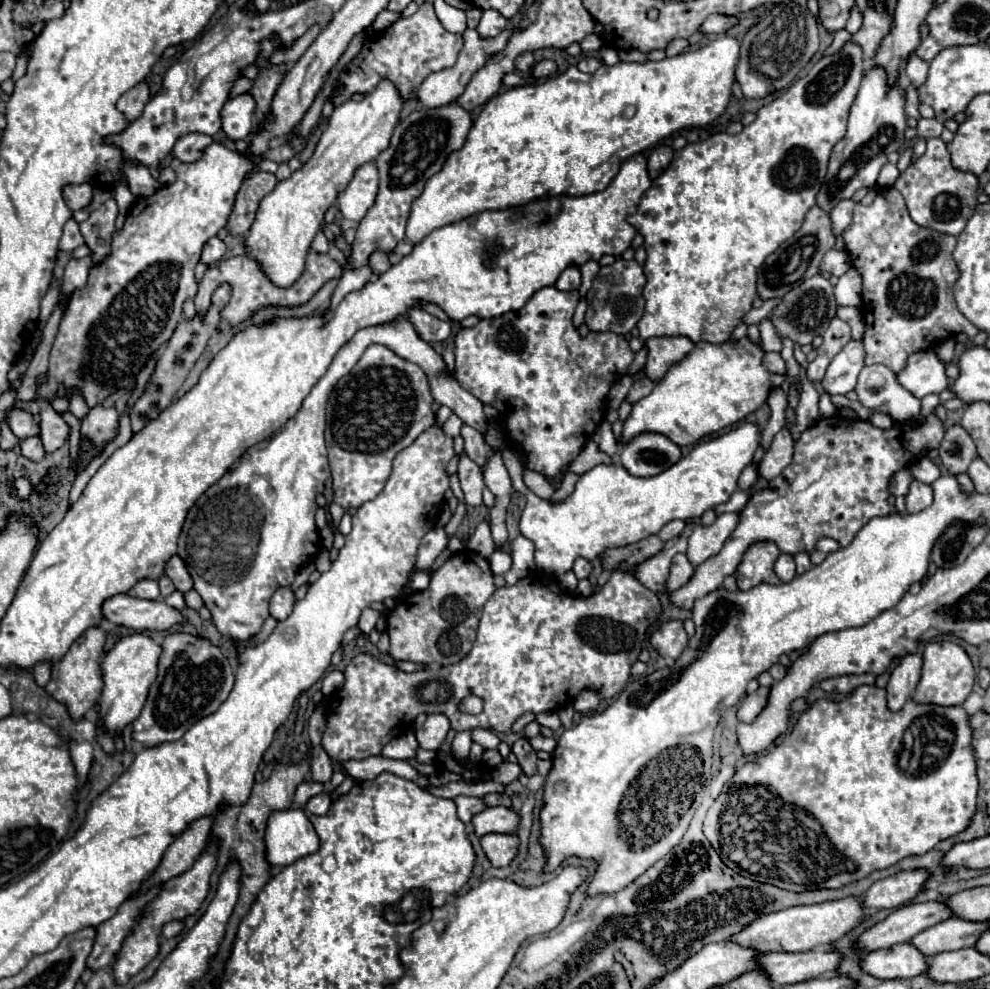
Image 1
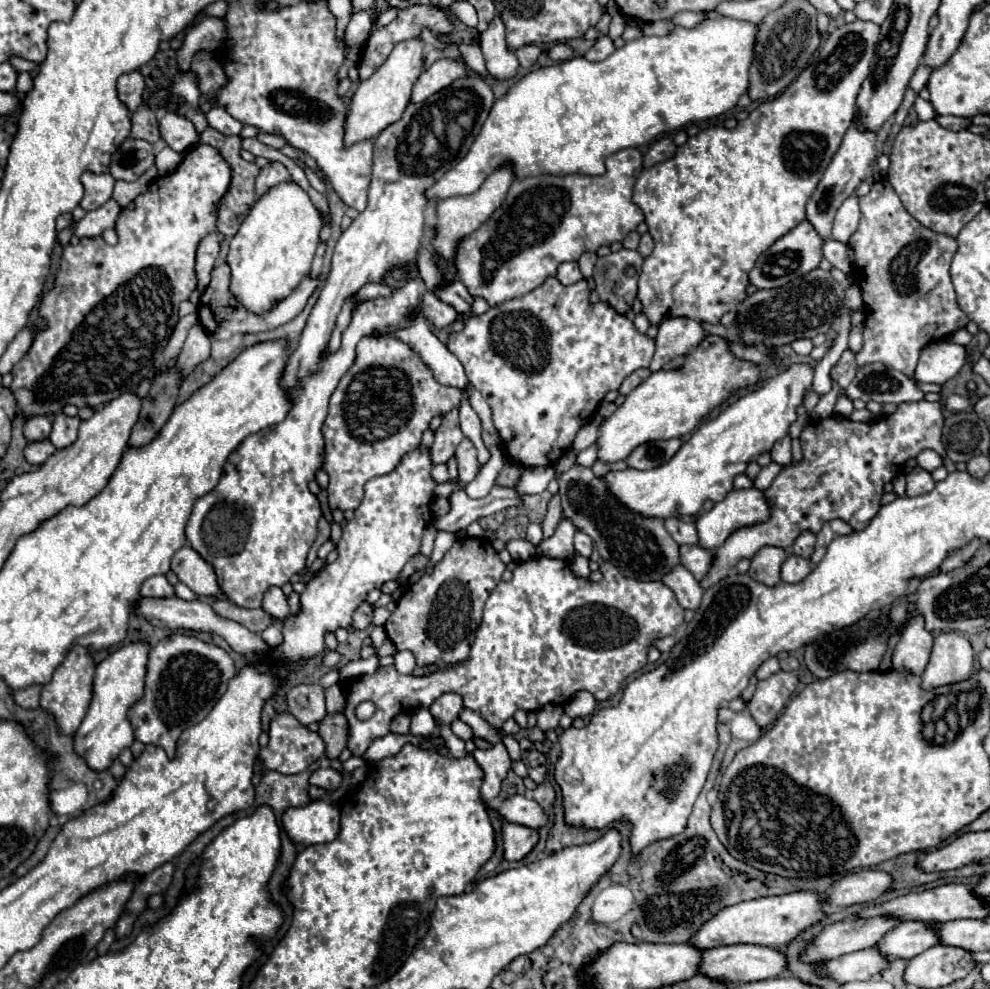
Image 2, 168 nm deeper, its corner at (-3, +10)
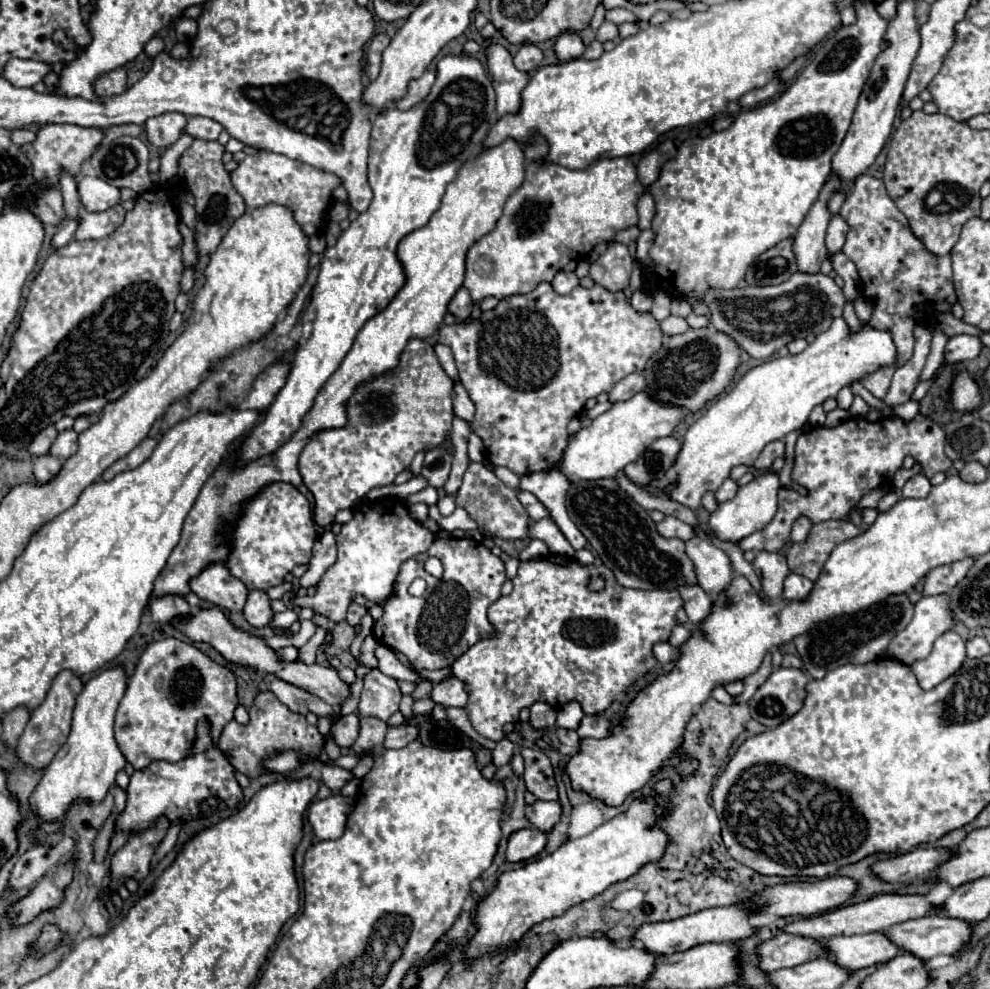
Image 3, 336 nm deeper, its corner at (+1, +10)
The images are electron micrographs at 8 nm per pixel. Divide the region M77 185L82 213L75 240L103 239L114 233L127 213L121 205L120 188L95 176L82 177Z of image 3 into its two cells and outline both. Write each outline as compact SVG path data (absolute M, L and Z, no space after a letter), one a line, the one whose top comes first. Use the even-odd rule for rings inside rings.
M85 176L78 181L78 193L82 210L101 212L121 204L121 190L112 184L97 179L95 176Z
M121 204L115 205L108 211L88 212L82 210L75 240L96 240L108 237L124 223L125 213L127 212Z

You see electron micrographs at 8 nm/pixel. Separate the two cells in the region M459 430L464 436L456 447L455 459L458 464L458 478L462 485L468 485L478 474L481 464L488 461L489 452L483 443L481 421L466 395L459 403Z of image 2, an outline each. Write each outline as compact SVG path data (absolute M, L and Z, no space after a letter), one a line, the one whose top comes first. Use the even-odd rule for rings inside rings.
M466 395L463 396L459 403L459 430L460 435L472 441L474 448L476 448L479 463L486 463L489 458L489 452L482 440L481 421L476 411L472 409Z
M463 438L463 441L456 447L455 457L458 464L457 479L462 482L462 485L468 485L474 480L481 468L481 464L477 459L476 448L474 448L470 439Z

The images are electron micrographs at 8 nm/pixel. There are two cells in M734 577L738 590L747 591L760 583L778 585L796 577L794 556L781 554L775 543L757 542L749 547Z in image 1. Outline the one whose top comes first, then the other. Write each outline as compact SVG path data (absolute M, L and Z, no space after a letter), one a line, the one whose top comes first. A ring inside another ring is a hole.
M763 541L751 545L734 573L738 590L747 591L760 583L781 583L774 570L779 555L782 555L781 551L773 542Z
M786 553L779 555L777 561L775 561L774 570L782 582L792 581L796 577L794 556Z

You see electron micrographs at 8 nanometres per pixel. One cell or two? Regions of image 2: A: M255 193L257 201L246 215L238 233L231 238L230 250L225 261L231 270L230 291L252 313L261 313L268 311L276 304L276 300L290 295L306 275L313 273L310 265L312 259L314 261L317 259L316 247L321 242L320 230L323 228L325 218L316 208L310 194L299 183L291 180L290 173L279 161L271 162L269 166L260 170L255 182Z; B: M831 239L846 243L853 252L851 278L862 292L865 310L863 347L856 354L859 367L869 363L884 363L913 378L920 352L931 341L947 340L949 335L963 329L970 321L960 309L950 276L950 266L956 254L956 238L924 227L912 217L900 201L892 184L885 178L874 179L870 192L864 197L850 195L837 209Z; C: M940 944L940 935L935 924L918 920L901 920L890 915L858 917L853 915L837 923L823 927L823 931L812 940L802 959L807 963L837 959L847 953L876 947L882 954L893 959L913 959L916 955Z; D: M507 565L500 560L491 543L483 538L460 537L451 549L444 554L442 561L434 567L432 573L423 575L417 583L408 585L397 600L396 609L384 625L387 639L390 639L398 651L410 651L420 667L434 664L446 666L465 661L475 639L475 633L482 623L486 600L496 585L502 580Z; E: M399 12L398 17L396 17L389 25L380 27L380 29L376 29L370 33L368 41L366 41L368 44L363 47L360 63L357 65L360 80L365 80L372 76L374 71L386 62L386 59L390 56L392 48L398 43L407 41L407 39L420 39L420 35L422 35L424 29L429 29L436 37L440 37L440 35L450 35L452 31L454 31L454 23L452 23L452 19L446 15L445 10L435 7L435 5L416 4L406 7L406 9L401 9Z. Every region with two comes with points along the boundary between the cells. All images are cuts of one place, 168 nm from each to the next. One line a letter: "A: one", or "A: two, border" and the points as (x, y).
A: two, border (291, 180), (277, 182), (257, 198)
B: two, border (859, 198), (860, 218), (847, 244)
C: two, border (901, 922), (896, 924), (875, 946)
D: one
E: one

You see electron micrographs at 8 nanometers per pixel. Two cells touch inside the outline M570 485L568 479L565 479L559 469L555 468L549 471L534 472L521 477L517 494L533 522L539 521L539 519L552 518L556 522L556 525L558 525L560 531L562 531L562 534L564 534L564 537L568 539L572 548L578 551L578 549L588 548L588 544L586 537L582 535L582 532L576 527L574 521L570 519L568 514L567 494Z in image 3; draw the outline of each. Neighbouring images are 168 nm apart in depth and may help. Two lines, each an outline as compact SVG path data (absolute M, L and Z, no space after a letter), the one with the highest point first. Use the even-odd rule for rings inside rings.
M555 468L524 475L520 478L517 490L536 495L538 500L548 508L552 520L556 522L572 548L578 551L578 549L588 548L588 544L586 537L582 535L568 514L567 494L570 485L568 479L565 479L559 469Z
M517 490L517 494L519 495L523 507L526 509L533 522L539 521L539 519L551 518L548 508L546 508L546 506L538 500L536 495L533 495L533 493L528 491L519 490Z

